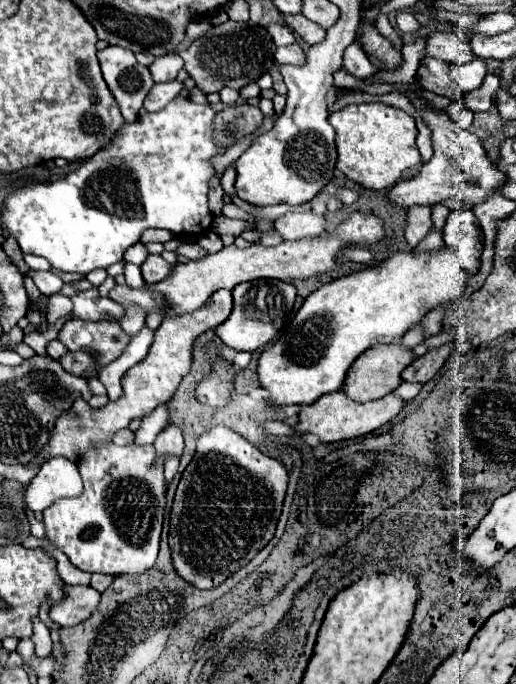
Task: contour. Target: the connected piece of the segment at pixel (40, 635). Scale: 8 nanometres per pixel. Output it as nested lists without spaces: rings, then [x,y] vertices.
[[[40,618],[34,620],[34,634],[32,634],[32,642],[34,642],[34,654],[38,658],[46,658],[52,650],[52,640],[50,640],[50,632],[48,628],[40,622]]]

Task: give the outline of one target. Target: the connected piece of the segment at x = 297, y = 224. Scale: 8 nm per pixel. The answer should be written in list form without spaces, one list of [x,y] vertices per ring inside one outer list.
[[[288,212],[280,216],[274,222],[274,226],[284,240],[300,240],[306,236],[320,236],[326,228],[326,220],[324,216],[316,216],[312,212],[306,212],[306,214]]]

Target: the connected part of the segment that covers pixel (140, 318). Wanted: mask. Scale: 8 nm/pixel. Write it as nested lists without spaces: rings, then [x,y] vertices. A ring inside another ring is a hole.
[[[134,308],[132,312],[126,312],[126,318],[122,318],[120,324],[126,326],[126,334],[132,338],[144,328],[144,314],[138,312],[138,308]]]

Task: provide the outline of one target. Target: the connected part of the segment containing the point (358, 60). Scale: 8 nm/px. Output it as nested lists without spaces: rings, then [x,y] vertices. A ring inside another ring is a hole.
[[[358,41],[353,42],[352,46],[346,48],[344,62],[346,62],[346,72],[356,76],[356,78],[368,78],[368,76],[372,76],[376,72],[372,62],[360,50],[360,43]]]

